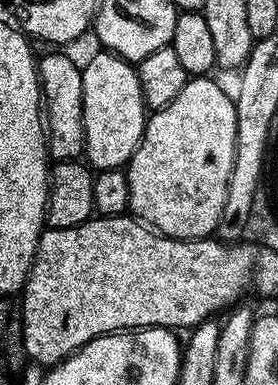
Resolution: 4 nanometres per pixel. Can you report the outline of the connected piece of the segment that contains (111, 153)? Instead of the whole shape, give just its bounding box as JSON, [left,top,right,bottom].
[81,50,147,169]

